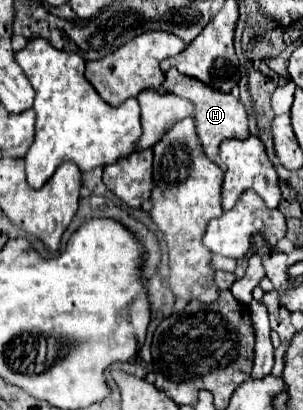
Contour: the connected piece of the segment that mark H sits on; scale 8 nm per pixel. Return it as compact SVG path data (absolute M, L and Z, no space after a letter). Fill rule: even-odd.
M171 68L167 74L165 74L165 82L167 82L167 90L179 98L185 98L189 100L193 106L195 106L195 112L193 112L193 120L195 120L195 130L197 130L197 136L203 144L203 150L205 150L205 156L211 160L211 162L217 162L219 164L219 144L227 138L247 138L249 136L249 128L247 128L247 116L245 116L245 108L241 106L241 102L237 98L233 98L231 94L223 94L223 92L217 92L213 88L207 88L205 84L201 84L197 78L189 78L189 76L183 76L179 74L175 68Z

